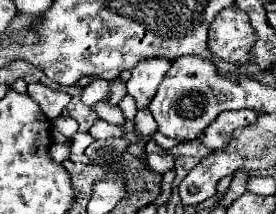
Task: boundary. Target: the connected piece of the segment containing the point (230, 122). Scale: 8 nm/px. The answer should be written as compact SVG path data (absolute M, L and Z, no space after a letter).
M235 110L235 112L223 112L217 116L215 122L211 122L211 126L207 126L199 138L201 142L211 148L225 148L227 142L231 140L231 134L235 128L243 128L249 126L257 120L257 112L255 110Z

